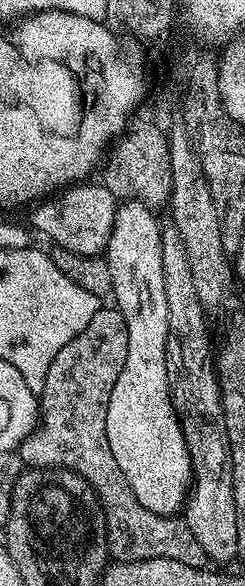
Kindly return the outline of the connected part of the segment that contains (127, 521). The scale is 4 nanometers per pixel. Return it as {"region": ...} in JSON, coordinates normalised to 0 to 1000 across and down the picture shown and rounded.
{"region":[[[412,524],[380,544],[363,544],[363,558],[331,565],[233,606],[216,606],[216,619],[200,619],[200,633],[184,640],[184,654],[155,666],[159,724],[139,735],[73,763],[73,775],[98,795],[135,800],[290,800],[371,826],[371,836],[429,879],[437,901],[437,933],[469,957],[588,957],[596,951],[657,954],[722,954],[722,961],[755,961],[792,971],[824,971],[849,962],[837,940],[820,940],[820,927],[771,906],[759,887],[727,881],[661,882],[559,858],[510,811],[478,797],[478,783],[461,783],[461,770],[445,770],[445,756],[420,727],[429,703],[429,674],[461,667],[461,654],[478,654],[478,640],[510,619],[510,599],[527,599],[527,572],[510,565],[510,544],[465,524]]]}

